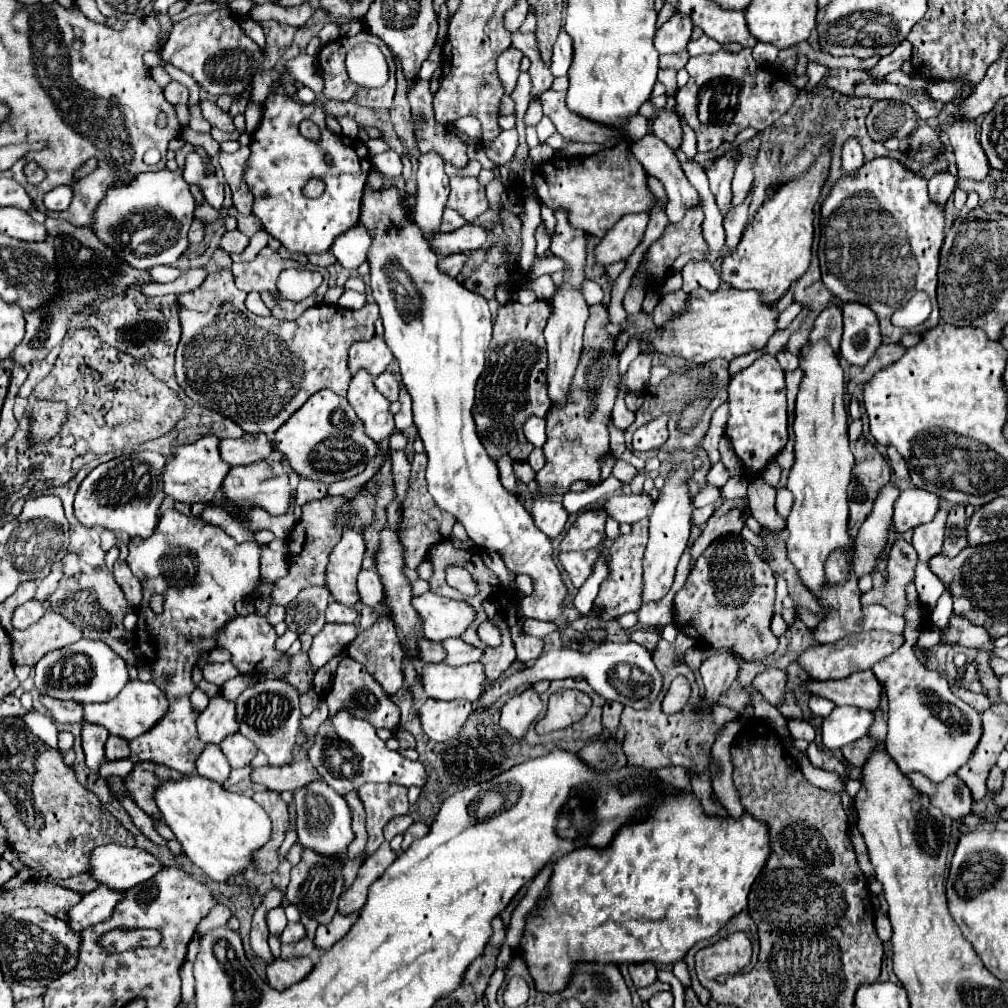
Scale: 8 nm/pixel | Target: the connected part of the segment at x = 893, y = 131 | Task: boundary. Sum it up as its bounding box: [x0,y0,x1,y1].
[866,101,918,141]

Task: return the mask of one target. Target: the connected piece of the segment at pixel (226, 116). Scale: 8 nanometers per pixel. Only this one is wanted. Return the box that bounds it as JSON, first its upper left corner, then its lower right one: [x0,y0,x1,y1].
[202,99,234,131]

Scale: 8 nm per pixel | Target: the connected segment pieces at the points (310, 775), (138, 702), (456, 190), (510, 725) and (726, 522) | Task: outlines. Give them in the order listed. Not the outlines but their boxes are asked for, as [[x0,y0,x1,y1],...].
[[250,759,318,793],[82,681,168,741],[448,177,490,223],[500,687,542,737],[690,501,746,567]]

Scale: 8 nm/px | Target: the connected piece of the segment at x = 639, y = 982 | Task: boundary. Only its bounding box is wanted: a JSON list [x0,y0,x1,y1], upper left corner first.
[630,963,656,987]

